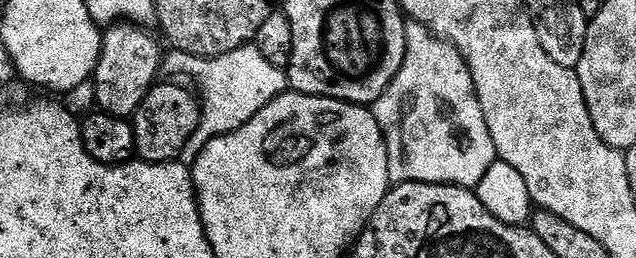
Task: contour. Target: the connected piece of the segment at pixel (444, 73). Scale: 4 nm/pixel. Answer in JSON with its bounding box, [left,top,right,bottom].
[373,22,497,190]

